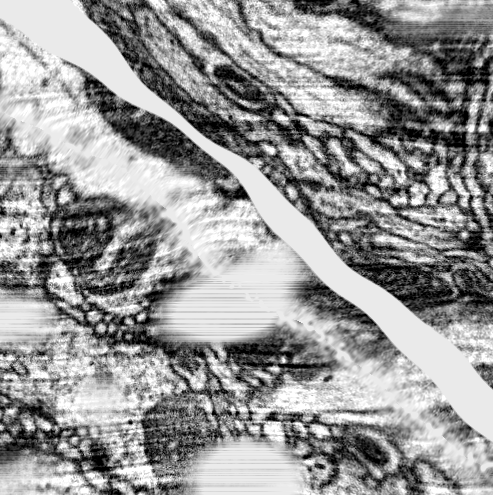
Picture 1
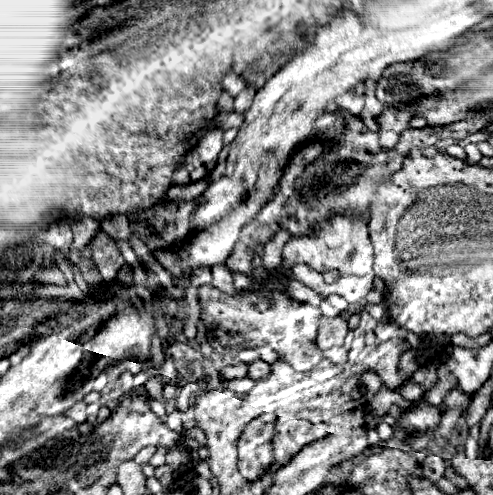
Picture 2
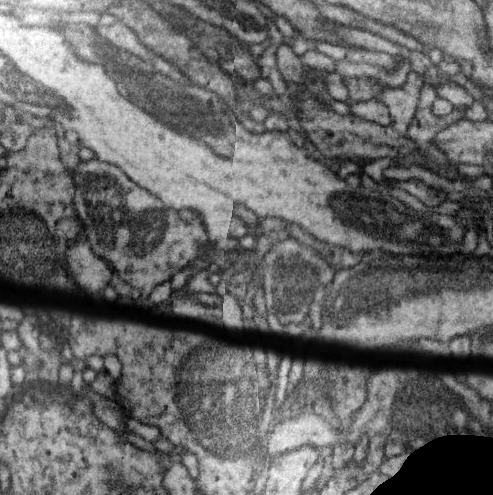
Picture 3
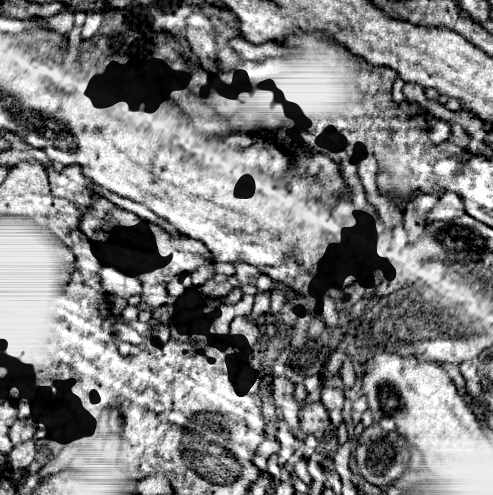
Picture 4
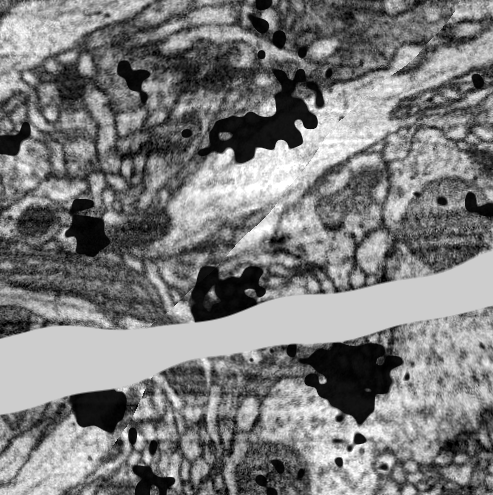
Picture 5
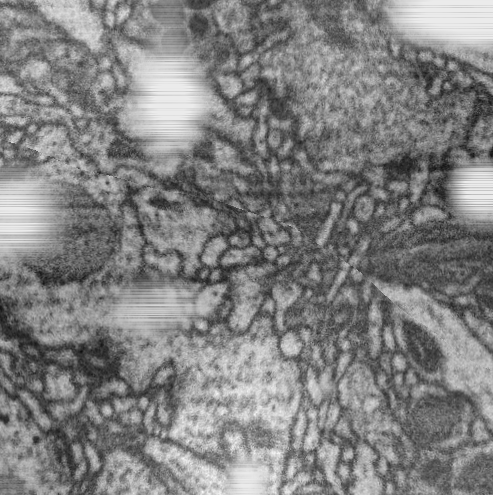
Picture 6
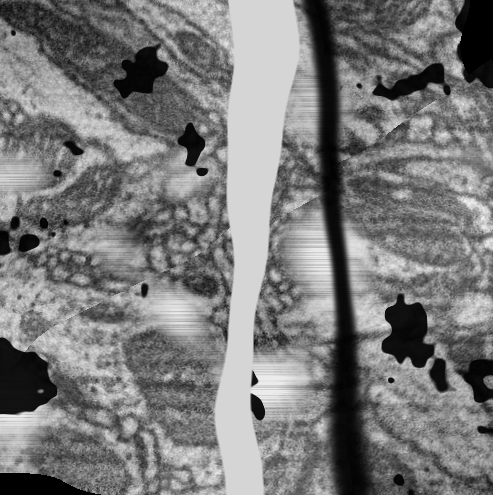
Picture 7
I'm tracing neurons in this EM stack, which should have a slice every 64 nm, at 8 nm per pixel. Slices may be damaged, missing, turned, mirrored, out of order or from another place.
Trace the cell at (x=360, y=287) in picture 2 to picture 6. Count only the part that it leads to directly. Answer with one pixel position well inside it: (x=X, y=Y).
(x=170, y=265)

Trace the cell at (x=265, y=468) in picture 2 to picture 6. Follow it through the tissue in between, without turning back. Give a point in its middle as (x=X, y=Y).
(x=235, y=440)

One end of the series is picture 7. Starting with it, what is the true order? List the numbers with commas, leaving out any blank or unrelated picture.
7, 1, 3, 5, 4, 6, 2

